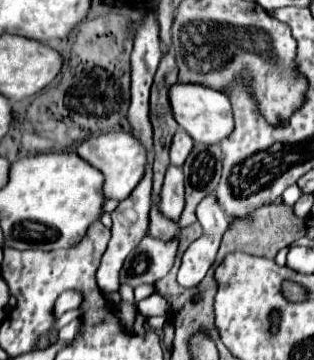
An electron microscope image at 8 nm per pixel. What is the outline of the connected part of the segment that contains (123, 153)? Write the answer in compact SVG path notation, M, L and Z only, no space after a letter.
M108 132L102 136L92 136L92 138L84 140L76 152L82 158L86 158L86 162L90 162L98 170L102 170L102 174L106 176L106 182L104 182L106 198L116 198L116 200L128 198L146 174L148 150L138 138L134 138L132 132Z

